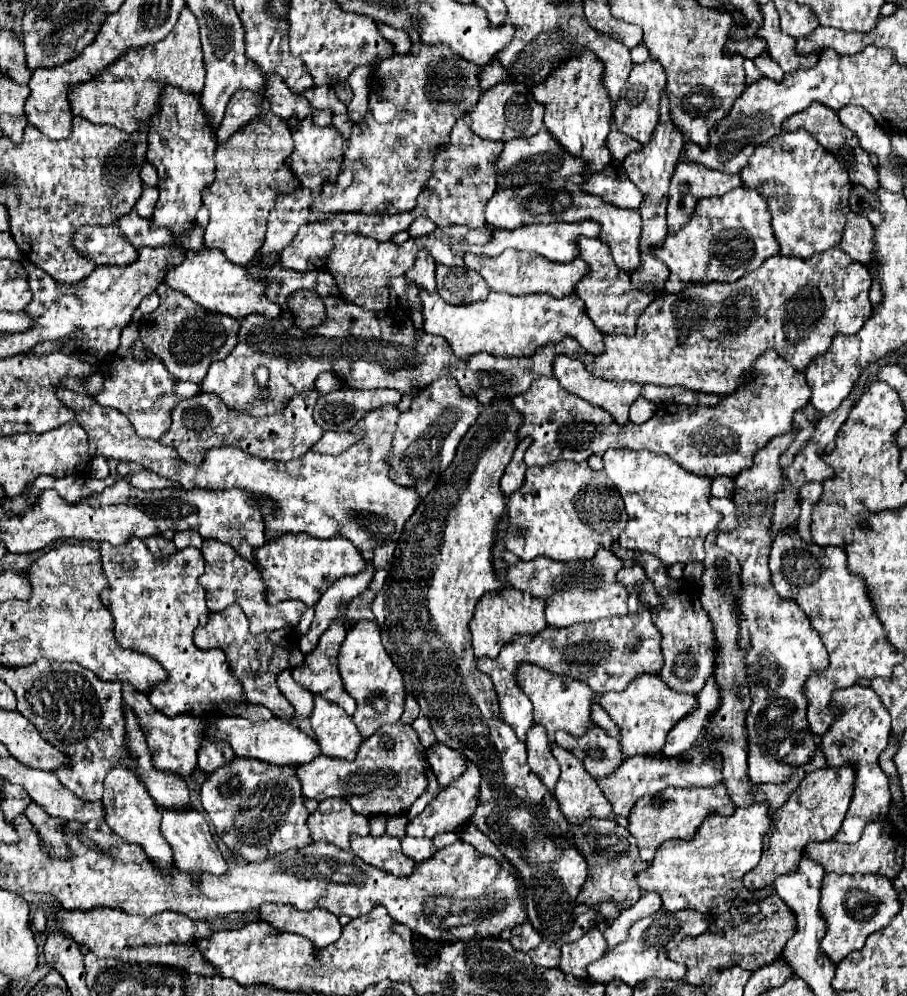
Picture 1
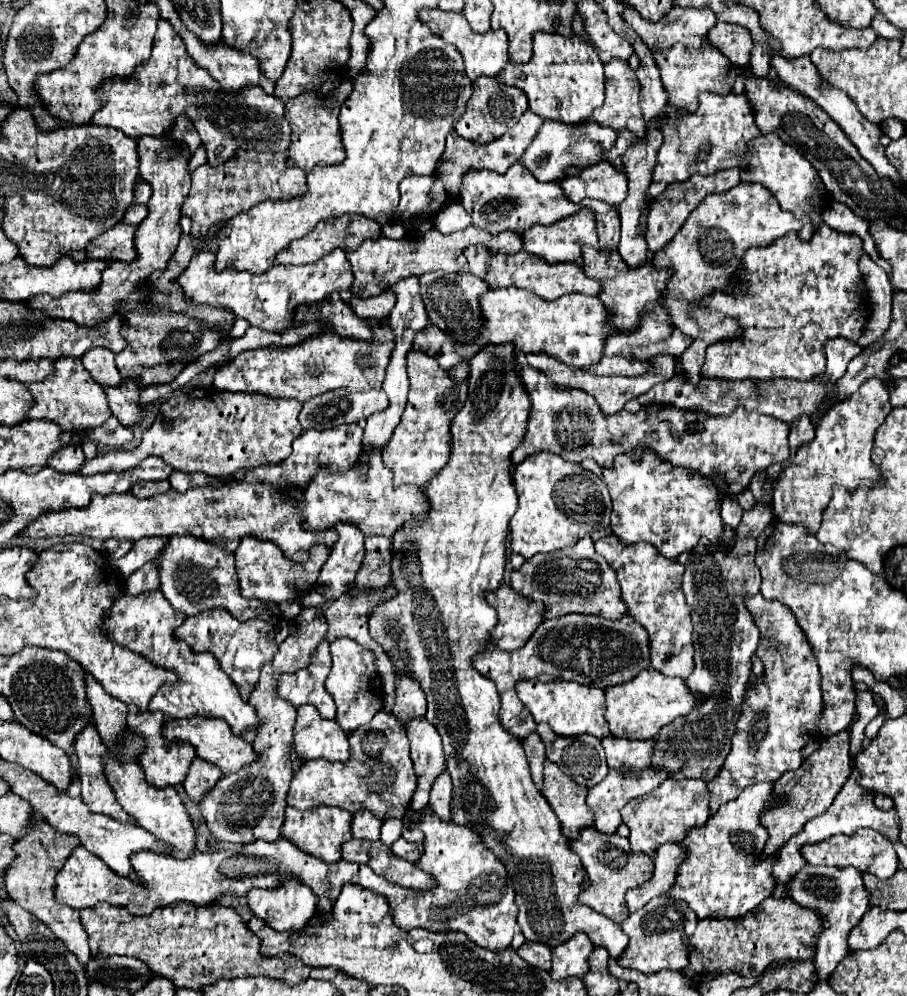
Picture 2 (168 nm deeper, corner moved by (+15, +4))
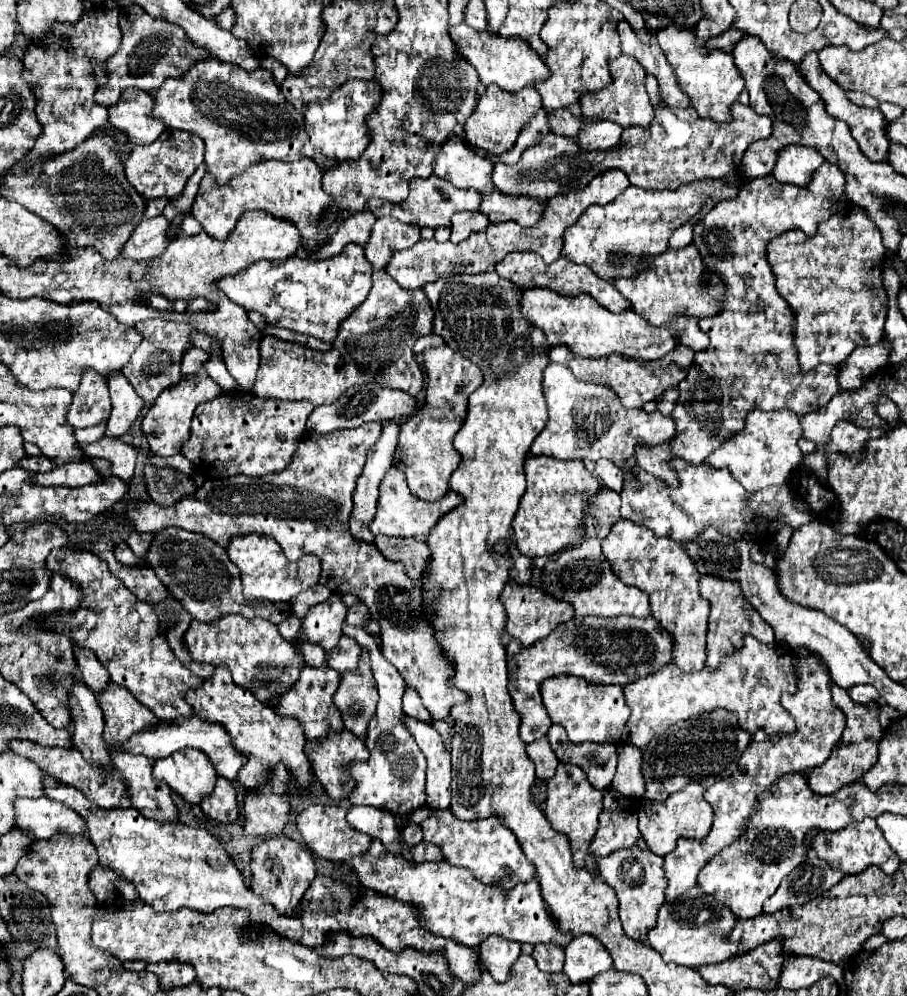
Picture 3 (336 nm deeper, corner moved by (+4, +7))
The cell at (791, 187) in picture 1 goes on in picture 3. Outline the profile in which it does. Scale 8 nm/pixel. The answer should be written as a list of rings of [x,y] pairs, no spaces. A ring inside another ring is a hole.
[[[787,145],[779,151],[775,169],[771,171],[771,175],[781,181],[781,183],[793,183],[793,185],[807,185],[815,173],[815,169],[819,169],[819,165],[825,159],[811,147],[803,147],[803,145]]]

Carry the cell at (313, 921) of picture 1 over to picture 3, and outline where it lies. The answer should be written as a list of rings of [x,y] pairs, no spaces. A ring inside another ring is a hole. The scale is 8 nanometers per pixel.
[[[285,835],[271,837],[259,843],[251,853],[251,871],[253,871],[253,893],[261,895],[265,903],[273,905],[279,915],[299,917],[305,903],[305,893],[315,877],[315,861],[307,847],[297,845]]]

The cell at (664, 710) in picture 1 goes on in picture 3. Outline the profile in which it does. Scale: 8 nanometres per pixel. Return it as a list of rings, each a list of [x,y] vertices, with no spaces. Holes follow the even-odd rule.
[[[751,635],[745,637],[745,645],[741,651],[735,651],[721,663],[721,669],[701,669],[697,673],[685,673],[675,663],[669,663],[659,669],[659,673],[623,687],[625,701],[631,709],[631,717],[625,727],[627,741],[637,747],[645,747],[655,735],[663,733],[673,723],[697,717],[699,713],[715,707],[735,711],[739,717],[739,725],[751,735],[757,729],[765,729],[767,733],[793,733],[795,721],[779,703],[783,691],[795,693],[797,679],[791,667],[793,657],[785,645],[765,645]]]

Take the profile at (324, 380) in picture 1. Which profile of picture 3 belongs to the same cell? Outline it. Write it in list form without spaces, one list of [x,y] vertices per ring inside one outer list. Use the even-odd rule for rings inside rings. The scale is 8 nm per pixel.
[[[381,217],[373,225],[371,239],[365,247],[365,255],[373,265],[373,287],[367,299],[339,325],[339,335],[333,341],[333,351],[345,357],[343,365],[317,363],[311,349],[281,341],[277,337],[265,335],[259,343],[261,363],[253,385],[253,395],[285,401],[311,401],[313,405],[325,405],[335,401],[349,385],[361,381],[375,381],[383,387],[401,389],[409,395],[417,395],[423,389],[423,373],[413,355],[413,343],[419,335],[431,333],[433,309],[421,289],[407,291],[399,287],[383,267],[391,259],[393,249],[407,249],[419,241],[419,225],[407,225],[395,217]]]

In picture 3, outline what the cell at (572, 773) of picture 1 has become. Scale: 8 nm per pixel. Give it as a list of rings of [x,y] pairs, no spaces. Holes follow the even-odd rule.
[[[561,763],[557,767],[557,773],[553,779],[547,781],[547,801],[545,801],[545,815],[553,823],[557,831],[567,833],[571,841],[571,851],[573,851],[573,861],[577,867],[585,865],[587,849],[599,829],[599,813],[603,809],[603,793],[595,789],[589,781],[587,775],[571,763]]]

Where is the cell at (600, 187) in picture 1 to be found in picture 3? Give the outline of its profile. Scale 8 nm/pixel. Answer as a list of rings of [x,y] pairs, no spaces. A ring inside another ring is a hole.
[[[607,169],[607,171],[599,173],[599,177],[595,177],[587,187],[583,187],[579,191],[571,191],[571,193],[561,193],[559,197],[553,197],[549,201],[547,209],[543,211],[539,225],[535,225],[535,227],[521,227],[513,221],[497,223],[497,225],[489,225],[487,231],[483,231],[483,233],[471,233],[469,239],[465,239],[457,245],[451,243],[451,241],[439,243],[435,239],[431,239],[431,241],[419,239],[411,249],[403,249],[403,251],[393,253],[391,261],[387,263],[387,273],[403,289],[419,289],[429,281],[437,281],[437,279],[449,277],[453,273],[483,273],[483,271],[489,271],[499,261],[503,261],[503,257],[511,251],[535,251],[543,257],[545,265],[549,265],[555,259],[559,259],[559,251],[563,247],[563,231],[569,225],[573,225],[589,205],[607,205],[615,197],[619,197],[619,193],[623,193],[623,189],[627,189],[629,185],[631,183],[627,181],[627,175],[621,169]]]

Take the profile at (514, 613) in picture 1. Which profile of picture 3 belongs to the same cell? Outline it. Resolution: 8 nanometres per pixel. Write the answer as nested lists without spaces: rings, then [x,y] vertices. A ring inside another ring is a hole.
[[[509,581],[505,585],[505,589],[499,595],[505,611],[507,611],[507,633],[521,641],[523,647],[531,647],[535,641],[547,637],[559,623],[565,623],[569,619],[573,619],[573,607],[565,601],[553,599],[551,595],[543,593],[539,587],[531,587],[531,585],[523,585],[517,581]]]

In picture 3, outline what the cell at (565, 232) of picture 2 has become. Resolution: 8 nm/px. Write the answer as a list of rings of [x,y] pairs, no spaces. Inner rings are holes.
[[[697,181],[691,185],[681,185],[677,191],[645,191],[639,187],[627,187],[615,201],[605,207],[591,205],[579,221],[567,227],[563,233],[563,253],[561,257],[583,263],[591,267],[601,279],[611,281],[617,277],[631,277],[645,269],[641,255],[657,255],[667,249],[671,233],[695,217],[707,195],[717,199],[729,199],[737,193],[737,187],[719,181]]]

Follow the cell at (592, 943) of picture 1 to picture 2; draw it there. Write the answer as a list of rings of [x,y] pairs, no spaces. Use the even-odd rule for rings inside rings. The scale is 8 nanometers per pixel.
[[[576,932],[568,942],[560,944],[552,950],[552,970],[550,976],[554,980],[562,980],[568,976],[584,978],[588,972],[588,958],[592,954],[594,946],[582,932]]]

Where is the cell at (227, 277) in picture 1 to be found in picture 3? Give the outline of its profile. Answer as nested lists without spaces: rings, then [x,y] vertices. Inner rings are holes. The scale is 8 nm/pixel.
[[[347,245],[339,255],[323,261],[289,257],[285,263],[273,265],[263,259],[243,273],[221,277],[215,285],[231,301],[243,305],[247,311],[261,313],[273,325],[333,343],[339,323],[351,315],[371,291],[371,263],[363,257],[361,245]]]

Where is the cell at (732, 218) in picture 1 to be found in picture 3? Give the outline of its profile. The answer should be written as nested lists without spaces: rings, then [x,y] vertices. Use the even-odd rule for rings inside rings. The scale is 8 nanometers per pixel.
[[[825,161],[813,174],[809,187],[795,187],[789,183],[781,185],[779,181],[775,181],[775,177],[767,175],[767,177],[745,181],[739,187],[739,193],[731,197],[731,201],[721,201],[723,205],[721,203],[715,205],[719,207],[719,209],[713,209],[713,213],[719,215],[715,221],[715,229],[717,229],[715,233],[719,233],[719,229],[723,227],[723,247],[719,247],[719,243],[715,241],[715,253],[709,253],[709,255],[705,253],[703,263],[707,265],[709,271],[713,271],[721,279],[725,287],[723,307],[715,315],[707,319],[699,319],[699,327],[709,335],[711,343],[705,351],[695,353],[695,361],[689,369],[689,375],[685,377],[685,381],[679,383],[681,397],[675,411],[671,413],[677,425],[677,433],[669,443],[655,445],[655,447],[637,447],[635,455],[637,455],[637,465],[641,469],[661,477],[669,487],[675,487],[679,483],[675,481],[675,475],[669,467],[669,459],[681,457],[691,465],[699,465],[723,441],[727,441],[727,437],[743,429],[745,415],[751,409],[763,409],[763,411],[789,409],[797,415],[807,415],[823,407],[833,395],[839,393],[837,367],[819,365],[811,373],[799,371],[797,349],[793,345],[793,313],[785,303],[785,299],[779,297],[775,289],[775,277],[767,263],[765,247],[773,237],[791,229],[801,229],[803,233],[807,233],[807,237],[813,237],[817,233],[817,225],[821,221],[827,221],[827,217],[839,213],[839,209],[847,201],[843,189],[845,189],[845,175],[835,165]]]

